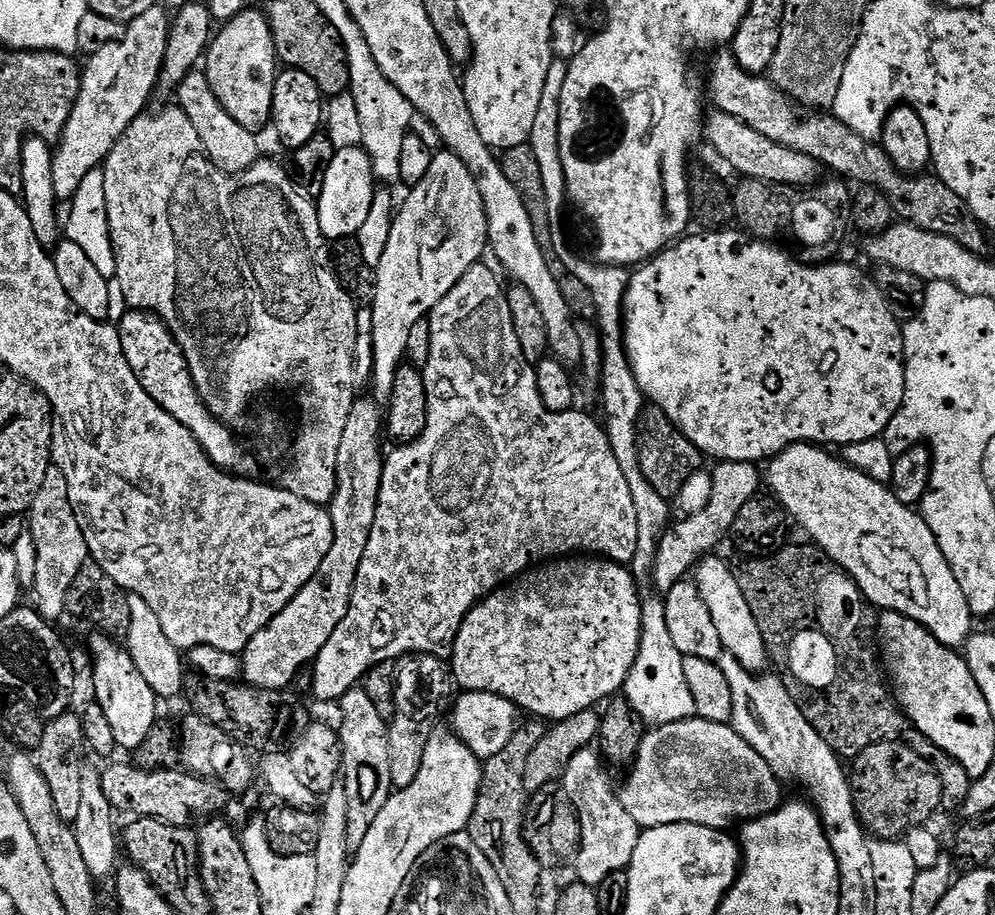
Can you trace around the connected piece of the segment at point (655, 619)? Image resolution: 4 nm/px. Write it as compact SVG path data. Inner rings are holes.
M648 606L644 609L644 629L640 635L640 649L634 666L624 682L622 696L627 700L633 713L648 726L673 724L696 716L694 698L690 694L690 686L686 686L684 657L674 646L670 630L659 607Z

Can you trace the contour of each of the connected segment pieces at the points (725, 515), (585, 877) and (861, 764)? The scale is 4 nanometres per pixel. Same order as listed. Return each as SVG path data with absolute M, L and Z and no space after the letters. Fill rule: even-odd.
M721 461L717 463L712 473L712 486L710 494L710 502L703 508L702 511L694 513L692 516L687 516L681 519L681 523L674 530L674 562L678 566L684 564L697 563L702 557L716 550L716 546L731 533L735 518L738 516L738 511L746 502L757 497L758 486L762 484L762 476L758 474L759 468L755 463L738 463L736 461Z
M589 746L578 750L572 758L562 777L562 786L570 798L580 819L580 851L577 852L574 867L579 883L589 886L600 886L603 880L611 878L615 872L623 873L628 863L632 861L634 846L638 846L641 827L630 818L630 814L622 811L619 803L608 791L612 784L604 773L605 761L595 747ZM624 823L624 828L620 825Z
M894 742L870 746L870 750L862 750L862 754L851 761L850 783L859 815L867 821L866 828L869 833L879 834L884 838L904 838L913 828L929 823L927 820L940 808L940 776L928 762L925 757L914 754L914 750L906 745Z

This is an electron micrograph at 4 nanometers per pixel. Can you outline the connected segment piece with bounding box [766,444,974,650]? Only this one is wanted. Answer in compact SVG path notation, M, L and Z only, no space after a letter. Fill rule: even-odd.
M791 444L767 461L766 488L768 484L775 503L785 509L795 523L797 520L804 527L815 547L852 577L865 601L877 604L877 609L897 612L918 622L947 648L956 650L967 645L968 637L974 632L972 611L962 594L962 586L958 586L958 578L954 578L954 570L946 562L923 515L915 507L898 502L889 485L872 481L843 459L835 460L824 452L827 451L820 446Z

